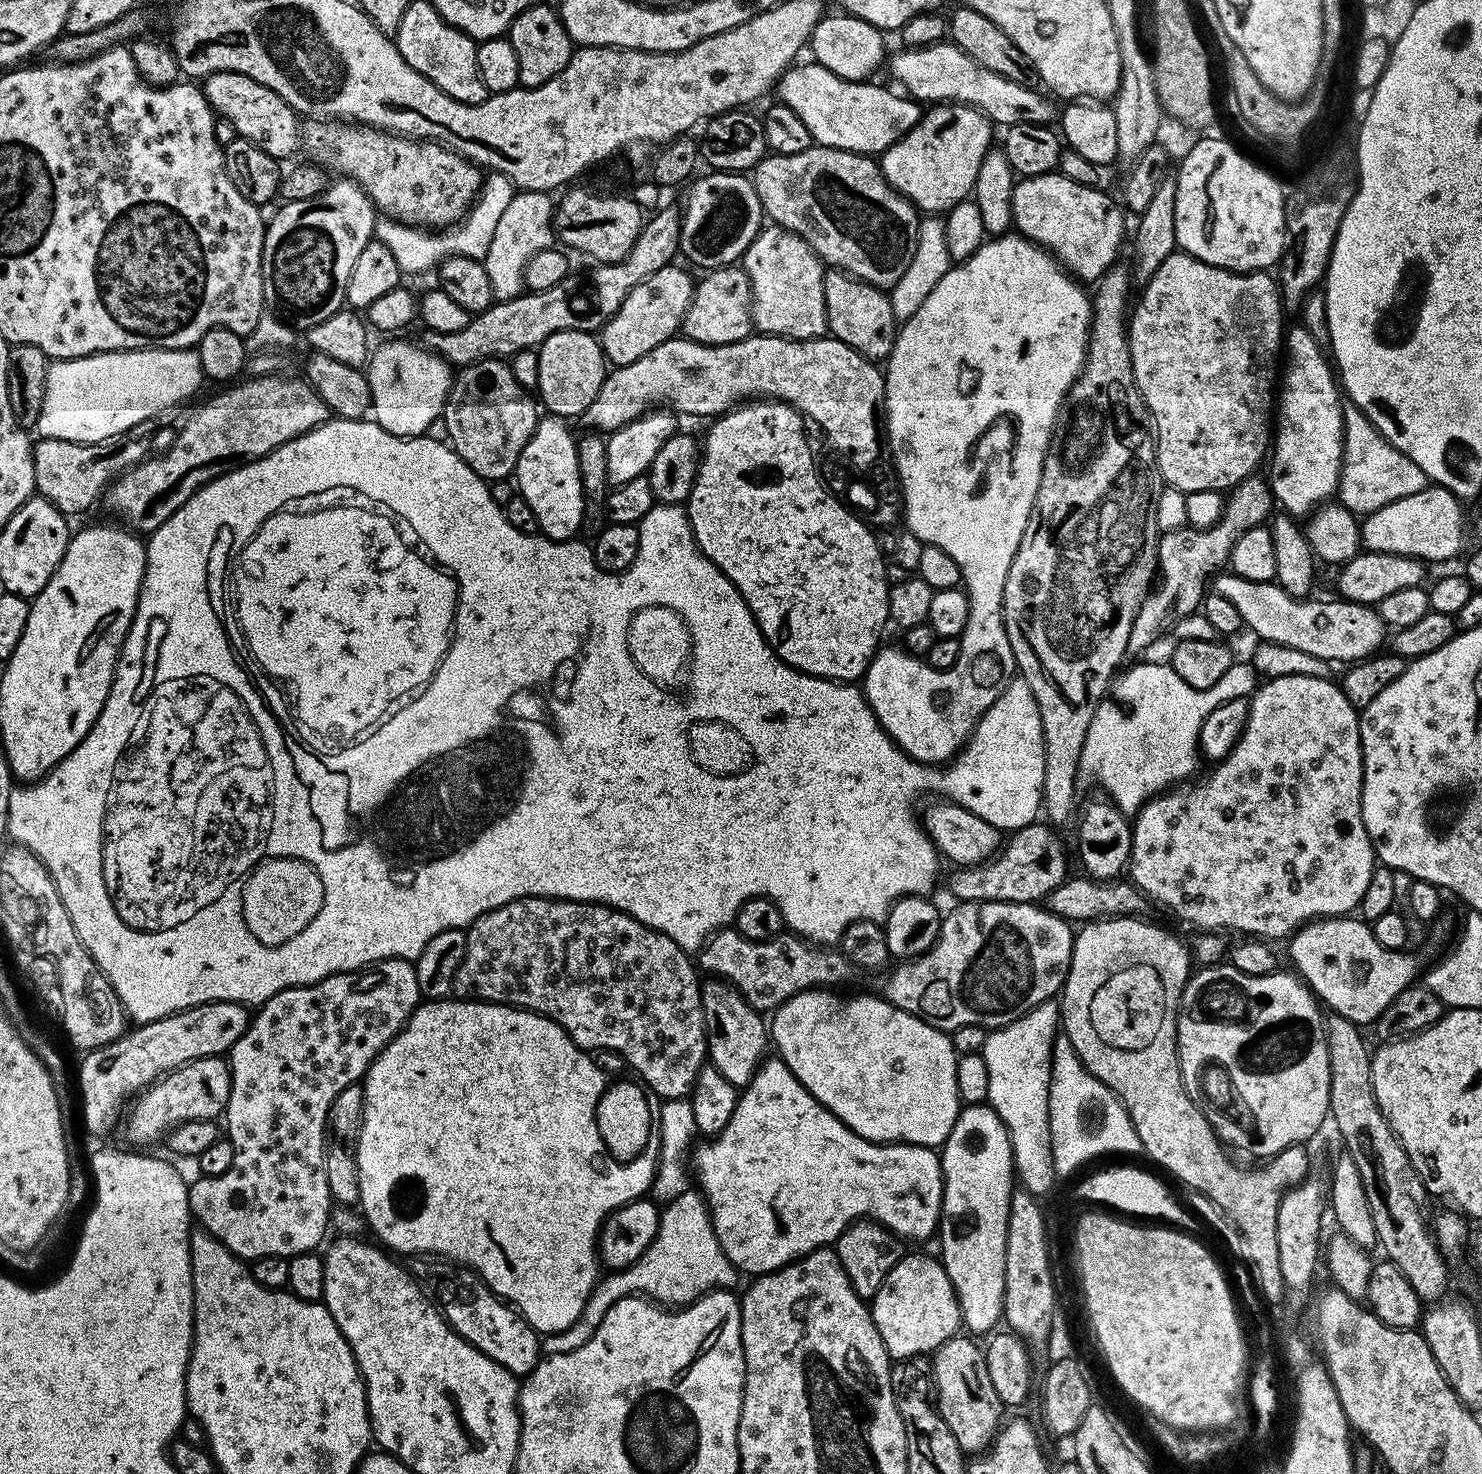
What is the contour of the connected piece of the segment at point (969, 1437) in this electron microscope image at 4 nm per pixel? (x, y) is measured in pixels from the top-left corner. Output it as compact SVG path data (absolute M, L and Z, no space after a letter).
M968 1334L951 1336L931 1357L930 1376L934 1381L934 1392L936 1388L935 1403L946 1426L950 1426L950 1434L958 1438L958 1446L963 1452L980 1454L992 1447L996 1433L1002 1427L1000 1415L1006 1412L1006 1408L1000 1403L986 1371L983 1347L971 1339L975 1340Z

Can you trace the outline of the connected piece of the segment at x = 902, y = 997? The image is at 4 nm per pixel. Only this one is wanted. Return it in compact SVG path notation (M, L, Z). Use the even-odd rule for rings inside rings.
M960 902L940 922L940 933L932 948L916 957L897 963L882 995L898 1010L917 1016L940 1032L951 1034L958 1026L982 1026L986 1030L1004 1028L1044 1000L1053 999L1063 989L1072 961L1074 928L1069 921L1036 904L1010 902Z

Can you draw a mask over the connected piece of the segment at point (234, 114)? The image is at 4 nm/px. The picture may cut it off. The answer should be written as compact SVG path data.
M219 72L203 77L202 91L217 117L234 122L237 136L252 140L254 146L277 158L292 156L300 144L301 117L274 90L237 72Z

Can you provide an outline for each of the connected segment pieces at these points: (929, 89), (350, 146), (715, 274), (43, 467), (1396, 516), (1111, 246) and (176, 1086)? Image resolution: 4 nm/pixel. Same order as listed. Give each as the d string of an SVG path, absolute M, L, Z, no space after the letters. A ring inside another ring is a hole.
M951 42L931 44L929 48L909 48L900 50L900 53L892 60L892 76L901 84L903 91L915 101L927 102L951 102L954 104L968 104L976 108L983 116L987 116L996 126L1009 124L1047 124L1051 125L1057 119L1058 108L1055 108L1049 97L1043 91L1036 92L1035 87L1027 88L1018 82L1010 82L1010 78L1002 78L994 74L994 70L986 70L974 62L961 48L957 48Z
M324 122L319 127L316 136L324 143L323 163L333 173L340 172L336 174L357 184L372 200L377 213L385 217L403 220L413 226L423 226L428 230L443 230L450 224L458 223L471 210L480 195L481 169L466 157L459 156L451 148L434 140L397 136L355 122Z
M743 267L713 268L701 276L684 315L683 335L699 344L729 344L753 335L752 291Z
M152 420L138 422L138 426L128 432L114 434L110 438L89 444L69 440L37 439L32 449L32 457L39 499L49 500L62 515L69 518L82 515L99 496L101 499L107 493L108 485L116 477L149 459L153 451L153 426Z
M1427 486L1416 494L1390 502L1363 517L1360 543L1369 552L1413 556L1415 560L1452 560L1464 540L1464 508L1457 496L1439 486Z
M1059 171L1047 172L1041 176L1017 179L1012 195L1012 222L1015 231L1032 240L1042 248L1048 249L1061 265L1075 279L1081 282L1099 281L1100 277L1117 263L1120 243L1125 243L1124 216L1121 205L1108 197L1107 191L1082 186L1070 178L1060 175Z
M224 1056L198 1058L194 1062L183 1064L181 1068L175 1068L173 1072L166 1072L131 1101L123 1121L124 1136L132 1146L156 1144L159 1140L161 1143L166 1134L182 1122L216 1120L228 1105L231 1085L232 1069Z

